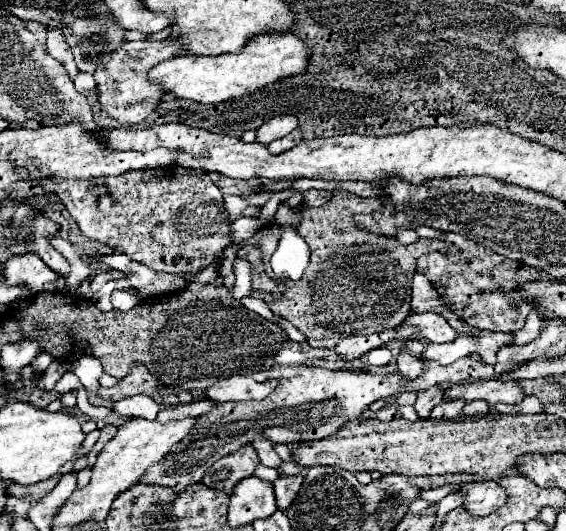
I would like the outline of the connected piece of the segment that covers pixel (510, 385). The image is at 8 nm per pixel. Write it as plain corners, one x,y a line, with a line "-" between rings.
487,380
479,384
465,384
465,386
453,386
451,390
445,392
445,400
455,400
463,398
467,402
471,400
487,400
489,406
495,406
497,402
505,404
521,404
525,398
525,392
521,388
521,380

